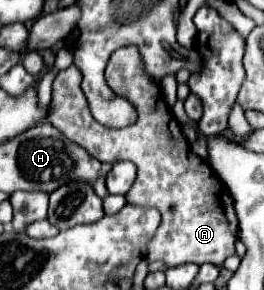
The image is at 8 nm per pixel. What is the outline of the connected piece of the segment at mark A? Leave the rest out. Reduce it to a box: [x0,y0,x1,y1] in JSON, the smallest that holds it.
[48,47,238,267]

